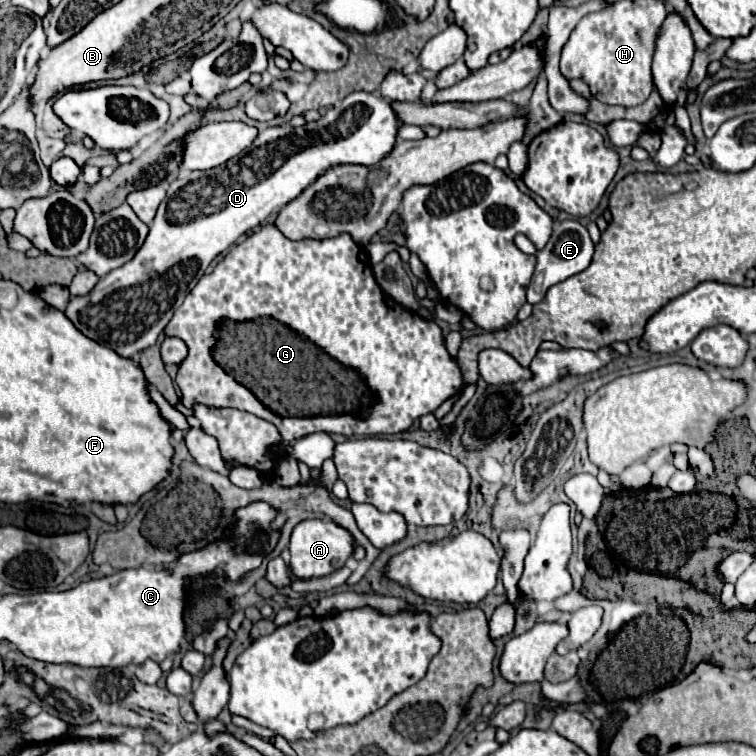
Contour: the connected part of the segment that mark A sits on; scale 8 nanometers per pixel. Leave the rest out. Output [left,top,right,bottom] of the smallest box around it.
[290,520,354,580]

